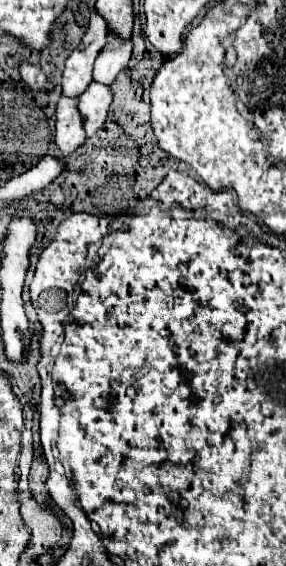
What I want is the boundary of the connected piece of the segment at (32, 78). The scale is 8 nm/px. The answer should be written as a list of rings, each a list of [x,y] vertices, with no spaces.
[[[22,62],[22,66],[20,66],[20,76],[22,76],[22,80],[28,84],[28,88],[30,88],[34,94],[46,90],[48,78],[46,78],[46,74],[42,72],[40,66],[30,64],[30,62]]]

